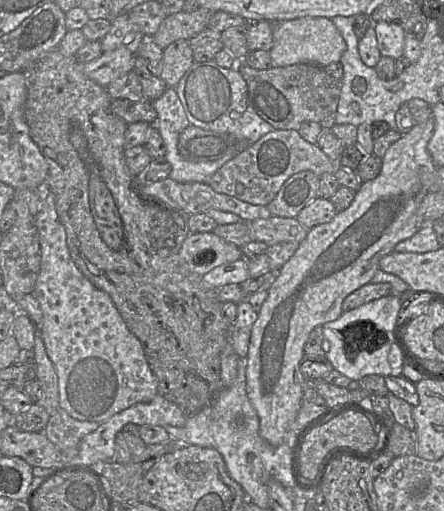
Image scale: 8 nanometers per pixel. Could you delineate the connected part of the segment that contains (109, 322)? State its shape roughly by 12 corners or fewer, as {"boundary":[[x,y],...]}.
{"boundary":[[54,195],[33,289],[59,408],[102,423],[158,394],[143,346],[76,267]]}

